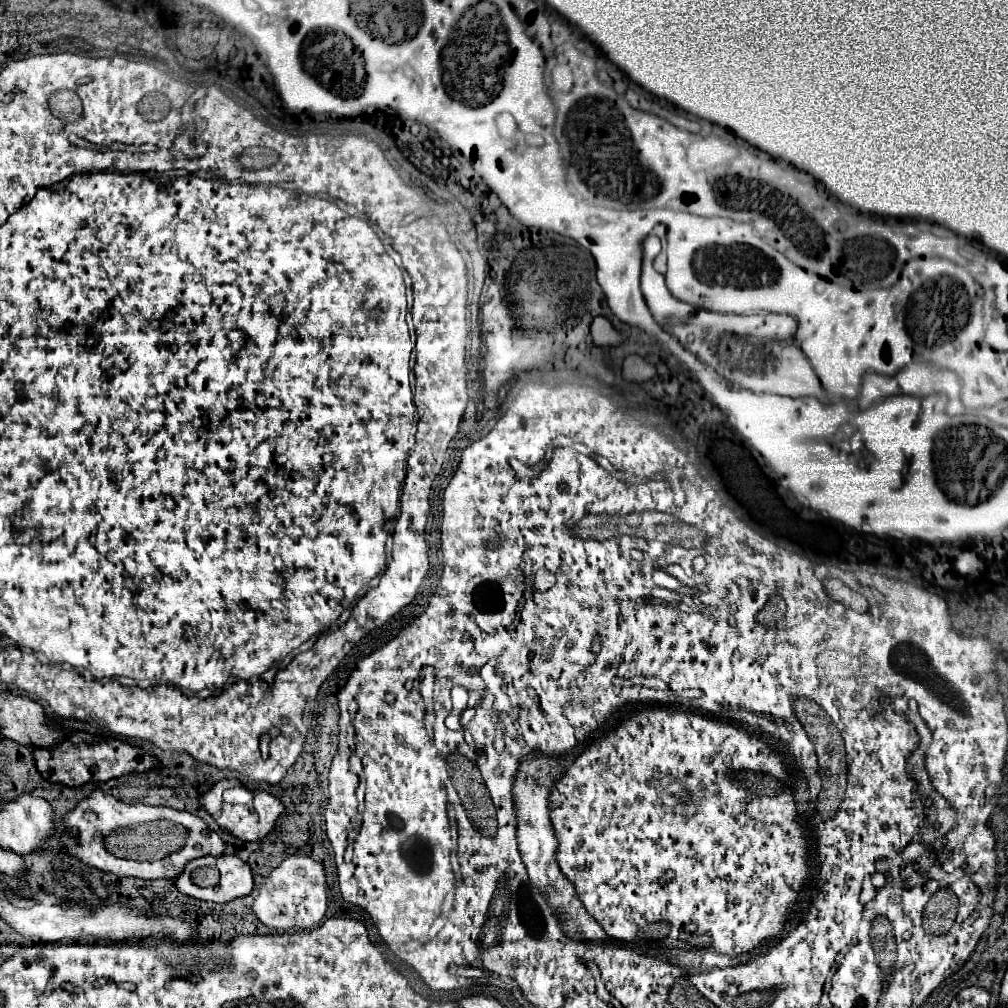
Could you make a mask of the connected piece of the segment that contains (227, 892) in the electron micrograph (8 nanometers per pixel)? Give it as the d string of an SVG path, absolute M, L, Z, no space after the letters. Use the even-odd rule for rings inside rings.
M229 854L219 856L219 858L203 856L203 858L197 858L197 860L191 860L185 866L183 874L179 874L179 878L175 880L175 886L179 888L179 892L183 892L187 896L193 896L197 900L209 900L209 902L225 904L225 902L231 902L235 898L243 898L243 896L251 894L253 872L251 872L251 866L247 862L243 862L241 858L235 858L235 856L229 856ZM211 860L215 860L217 870L221 872L219 884L211 886L211 888L195 886L193 880L191 880L191 874L197 868L211 866Z

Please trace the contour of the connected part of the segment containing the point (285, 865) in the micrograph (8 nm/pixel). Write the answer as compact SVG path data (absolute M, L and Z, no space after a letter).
M293 854L283 860L265 880L253 902L253 912L269 928L277 932L311 930L319 926L327 910L327 882L323 864L305 854Z

